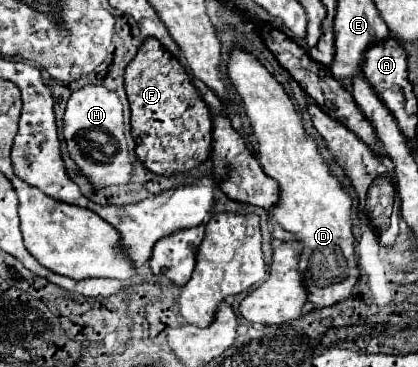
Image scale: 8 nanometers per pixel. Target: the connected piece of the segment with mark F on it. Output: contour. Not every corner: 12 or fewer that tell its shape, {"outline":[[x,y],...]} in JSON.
{"outline":[[147,38],[125,70],[137,158],[153,174],[209,158],[211,110]]}

